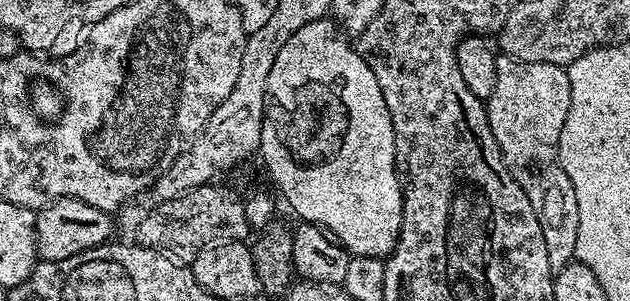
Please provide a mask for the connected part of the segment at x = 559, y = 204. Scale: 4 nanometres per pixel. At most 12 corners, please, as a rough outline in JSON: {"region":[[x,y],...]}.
{"region":[[498,57],[487,100],[547,264],[576,259],[579,200],[559,160],[566,67]]}

